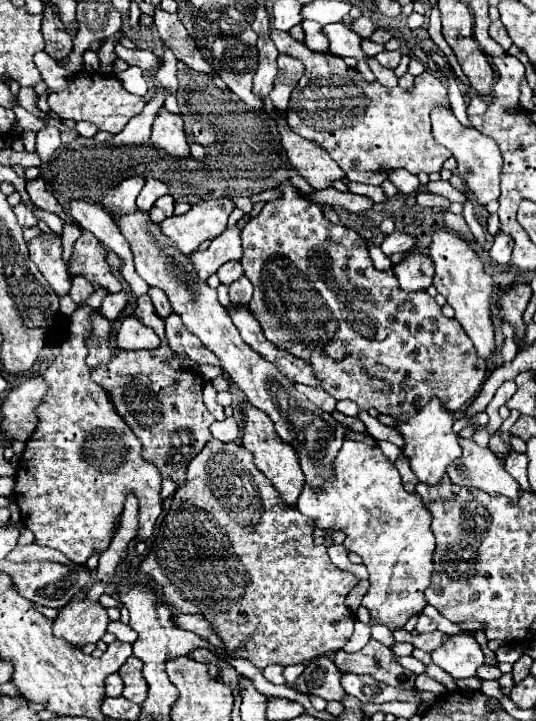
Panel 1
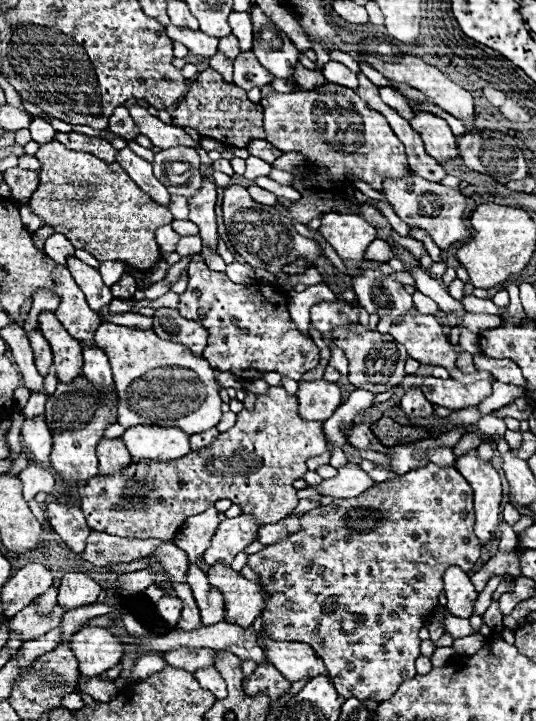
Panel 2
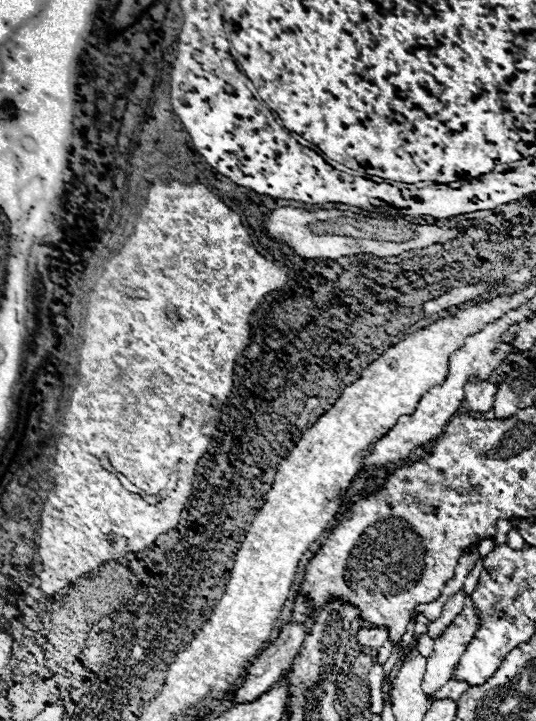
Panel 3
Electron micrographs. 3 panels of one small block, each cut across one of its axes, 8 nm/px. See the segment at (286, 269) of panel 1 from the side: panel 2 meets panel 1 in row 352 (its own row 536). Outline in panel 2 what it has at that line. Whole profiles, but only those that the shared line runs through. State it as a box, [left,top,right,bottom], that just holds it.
[248,464,480,700]

